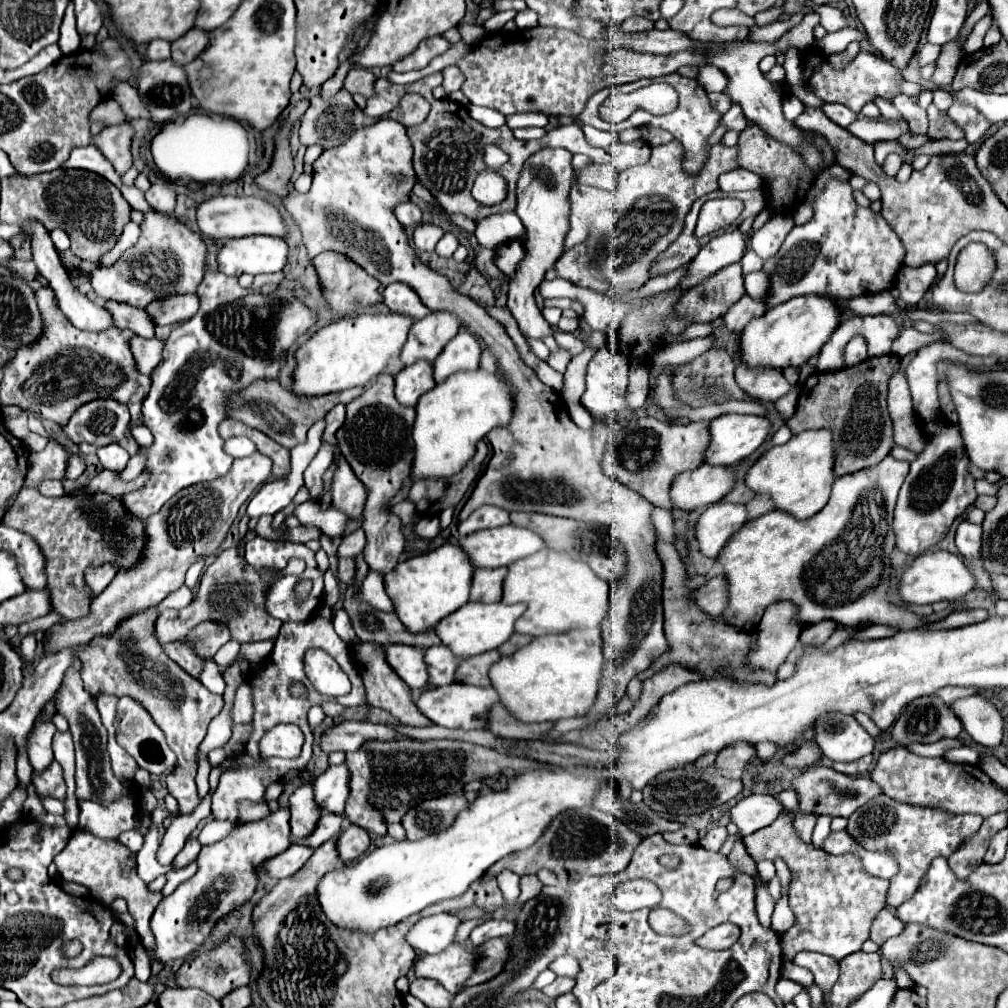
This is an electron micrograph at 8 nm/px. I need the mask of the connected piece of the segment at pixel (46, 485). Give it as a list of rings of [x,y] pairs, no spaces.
[[[44,480],[40,484],[40,492],[48,498],[58,498],[58,496],[64,496],[64,488],[62,488],[62,482],[60,480]]]

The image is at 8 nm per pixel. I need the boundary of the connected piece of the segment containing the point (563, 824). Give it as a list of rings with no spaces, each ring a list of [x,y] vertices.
[[[584,806],[584,808],[572,808],[560,812],[542,832],[538,842],[530,846],[528,850],[514,852],[502,860],[498,860],[488,874],[496,876],[500,870],[508,868],[516,874],[536,874],[540,868],[548,868],[556,874],[572,874],[572,872],[584,872],[584,874],[616,874],[624,870],[630,862],[630,854],[634,846],[638,846],[642,838],[630,830],[626,824],[616,820],[612,814],[606,814],[594,806]]]

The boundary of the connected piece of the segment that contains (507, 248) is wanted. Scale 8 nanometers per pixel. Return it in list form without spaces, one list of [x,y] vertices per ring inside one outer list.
[[[506,240],[506,242],[502,242],[502,244],[498,244],[496,248],[494,248],[494,254],[496,254],[496,266],[508,276],[508,274],[512,274],[512,272],[516,272],[516,268],[518,268],[518,264],[520,264],[520,260],[524,258],[524,250],[522,250],[522,244],[520,244],[520,240]]]

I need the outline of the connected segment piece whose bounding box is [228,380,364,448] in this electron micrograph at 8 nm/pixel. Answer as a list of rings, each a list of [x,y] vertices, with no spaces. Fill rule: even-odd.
[[[254,380],[246,390],[240,394],[230,394],[228,398],[228,416],[234,420],[244,422],[246,426],[252,426],[260,432],[266,432],[272,440],[282,444],[284,448],[292,448],[296,444],[302,444],[306,440],[308,428],[326,416],[330,408],[334,408],[338,402],[352,402],[364,392],[364,388],[352,388],[346,392],[334,392],[326,396],[316,396],[316,398],[304,398],[304,396],[294,396],[288,390],[280,386],[278,380]]]

